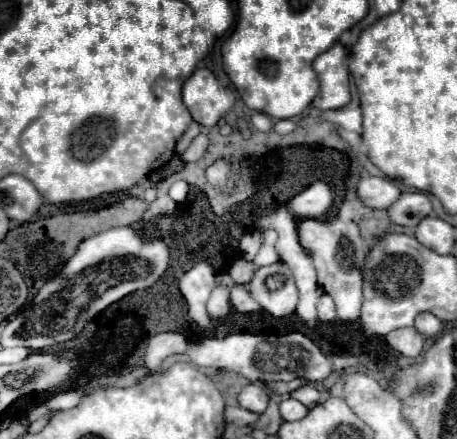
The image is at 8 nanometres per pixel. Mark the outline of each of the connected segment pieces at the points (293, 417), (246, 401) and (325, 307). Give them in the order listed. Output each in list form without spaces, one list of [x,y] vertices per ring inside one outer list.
[[[289,397],[289,399],[279,403],[279,411],[281,411],[283,421],[299,421],[299,419],[303,419],[307,415],[309,409],[305,405],[301,405],[297,399]]]
[[[249,383],[239,395],[237,395],[237,401],[243,409],[249,409],[253,413],[263,413],[267,409],[267,403],[269,403],[269,397],[265,393],[263,387],[259,387],[259,383]]]
[[[327,293],[321,295],[319,305],[317,305],[317,313],[319,313],[319,321],[323,321],[323,323],[335,321],[335,305],[333,305],[333,299]]]

